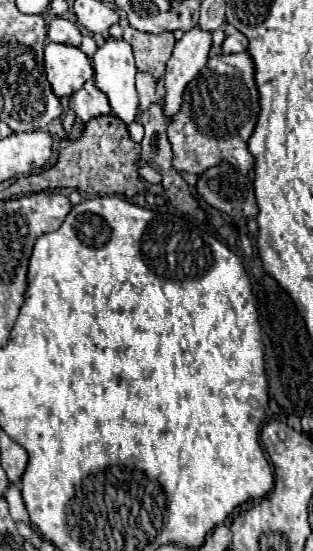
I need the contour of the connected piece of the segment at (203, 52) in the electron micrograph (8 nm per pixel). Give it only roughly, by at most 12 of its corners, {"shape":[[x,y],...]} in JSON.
{"shape":[[211,33],[175,43],[163,77],[163,115],[179,113],[185,85],[205,67]]}

